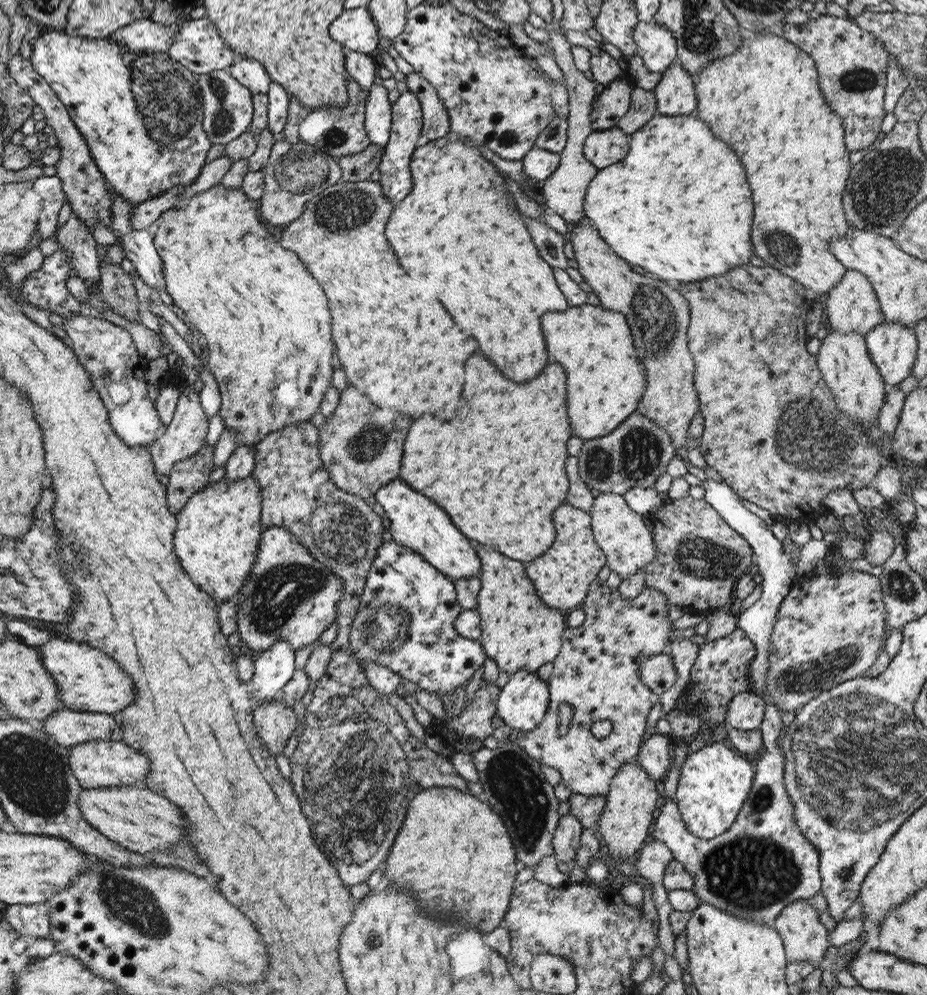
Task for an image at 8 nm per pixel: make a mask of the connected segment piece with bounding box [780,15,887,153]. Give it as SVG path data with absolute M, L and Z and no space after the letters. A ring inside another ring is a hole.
M820 16L801 25L784 25L781 37L795 47L800 48L813 59L816 67L817 84L829 108L841 118L845 130L844 146L848 153L861 149L870 149L876 143L879 125L885 112L883 110L884 88L886 83L887 51L871 33L863 32L857 24L847 18Z

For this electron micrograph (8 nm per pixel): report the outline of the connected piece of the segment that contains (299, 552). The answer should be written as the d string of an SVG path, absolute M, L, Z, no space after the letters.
M271 527L264 529L259 537L257 553L249 574L234 597L237 604L236 631L239 634L238 644L259 653L271 648L276 640L285 640L286 644L295 651L308 644L315 643L319 635L327 629L335 617L336 604L341 600L343 588L341 579L315 560L310 553L285 528Z

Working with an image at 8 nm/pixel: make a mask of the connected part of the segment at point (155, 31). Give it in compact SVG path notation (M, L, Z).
M177 18L169 27L163 27L162 24L153 23L149 19L135 20L117 28L106 39L115 45L125 46L131 52L163 53L171 46L176 28L182 21Z

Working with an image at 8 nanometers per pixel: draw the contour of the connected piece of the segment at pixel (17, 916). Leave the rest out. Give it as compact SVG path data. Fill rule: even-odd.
M44 903L6 905L4 920L23 936L45 938L49 935L49 910Z

